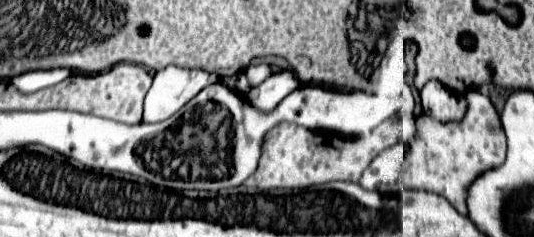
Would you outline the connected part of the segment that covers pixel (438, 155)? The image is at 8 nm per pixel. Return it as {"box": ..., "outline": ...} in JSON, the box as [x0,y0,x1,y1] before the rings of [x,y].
{"box":[404,90,506,214],"outline":[[[468,90],[464,98],[468,102],[468,110],[460,122],[440,124],[440,120],[430,116],[422,116],[418,120],[420,138],[408,150],[404,174],[404,182],[408,188],[442,194],[460,214],[468,212],[468,184],[484,170],[502,166],[506,160],[506,134],[490,98],[486,98],[478,90]]]}

